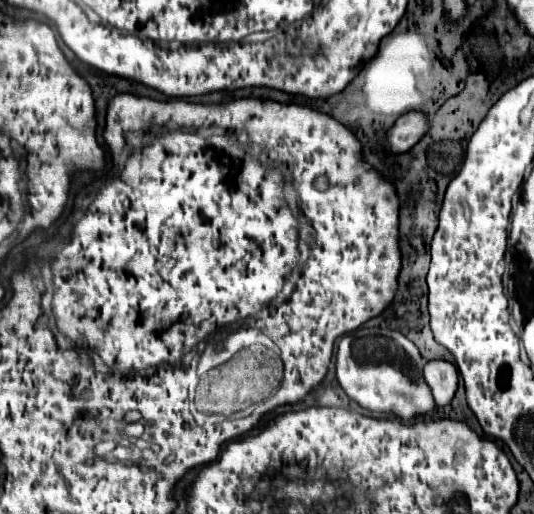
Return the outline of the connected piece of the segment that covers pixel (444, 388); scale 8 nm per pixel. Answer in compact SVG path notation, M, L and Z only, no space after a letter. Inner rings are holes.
M429 360L423 366L423 378L427 380L437 406L451 402L457 390L457 370L447 360Z

